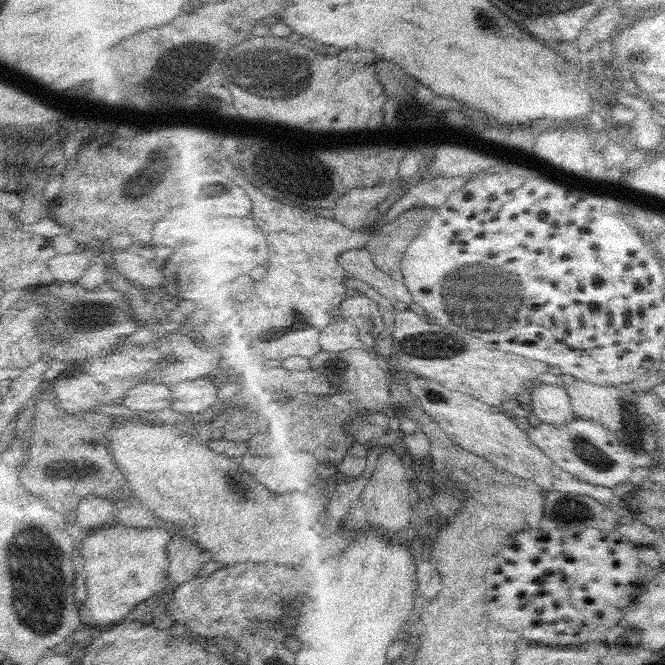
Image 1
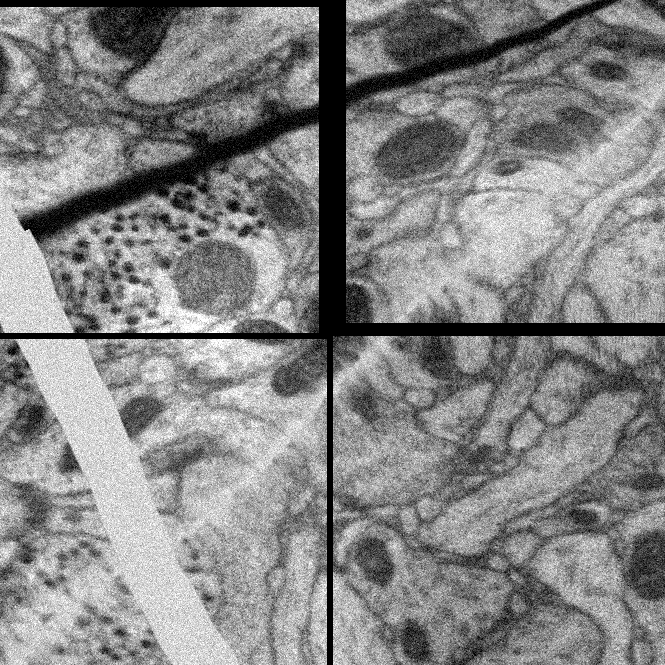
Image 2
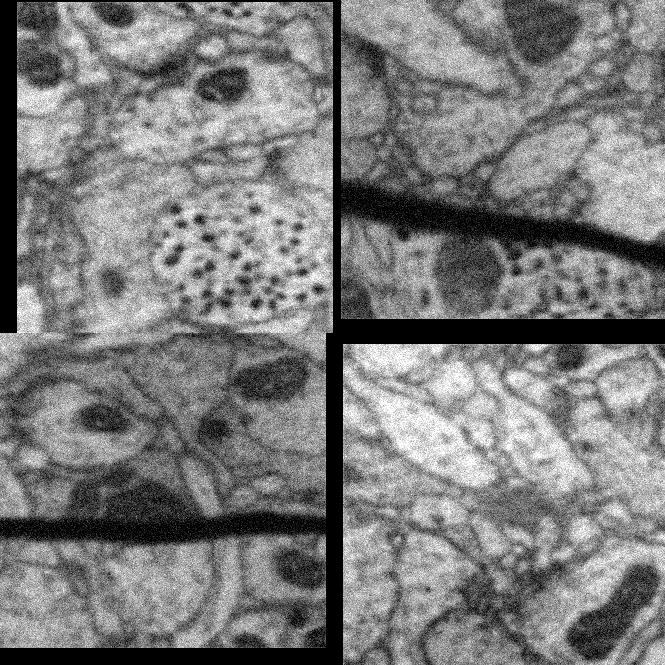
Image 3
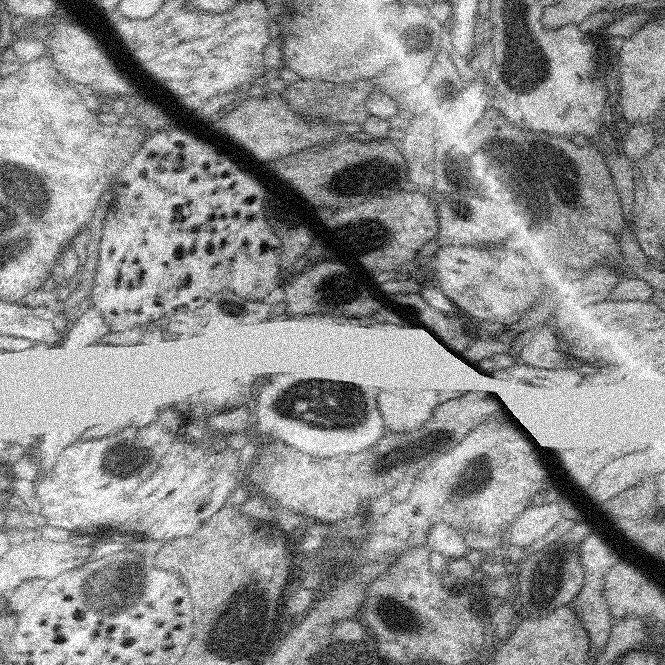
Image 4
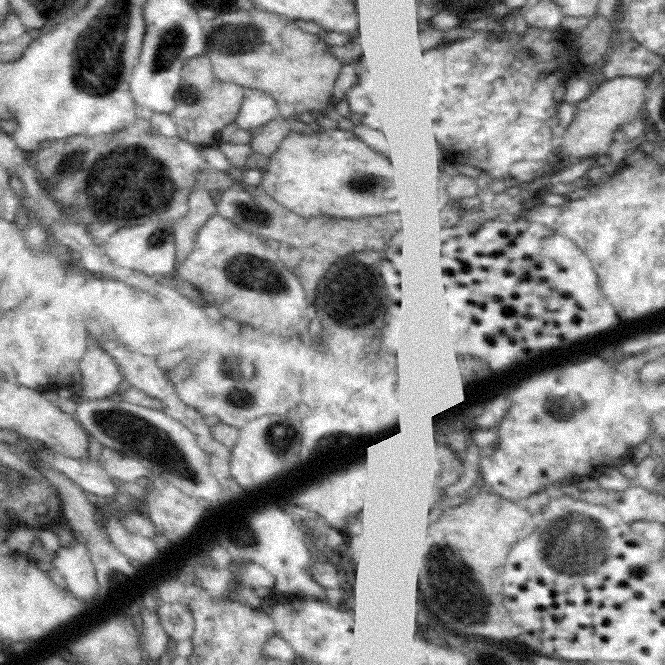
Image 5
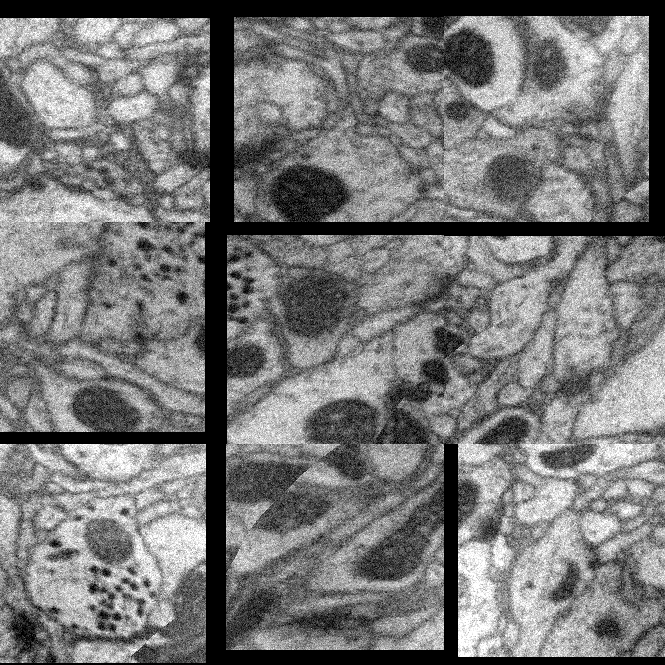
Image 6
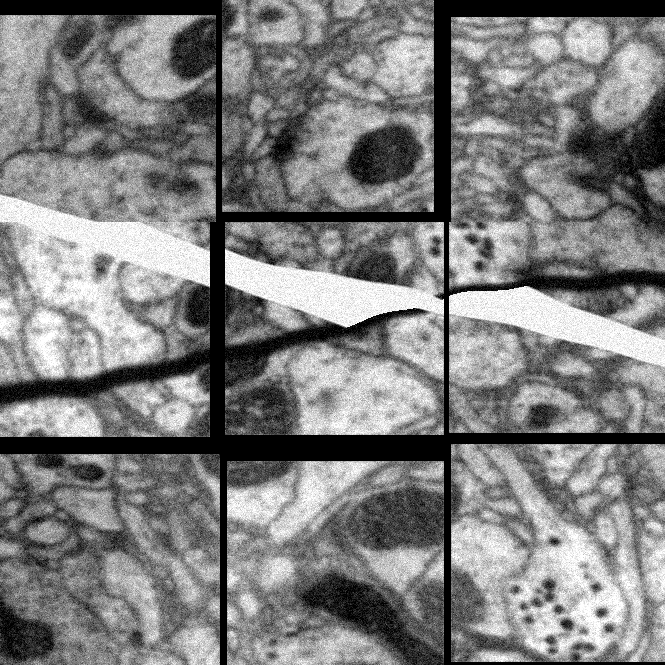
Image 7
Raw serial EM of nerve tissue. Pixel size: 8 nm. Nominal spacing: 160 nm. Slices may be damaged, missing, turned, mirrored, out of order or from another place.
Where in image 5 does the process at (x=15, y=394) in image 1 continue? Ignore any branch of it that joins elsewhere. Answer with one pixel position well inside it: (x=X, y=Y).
(x=36, y=344)

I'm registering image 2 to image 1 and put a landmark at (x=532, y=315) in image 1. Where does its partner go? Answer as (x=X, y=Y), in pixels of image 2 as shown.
(x=167, y=292)

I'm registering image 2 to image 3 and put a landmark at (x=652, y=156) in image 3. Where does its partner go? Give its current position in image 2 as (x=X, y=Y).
(x=49, y=167)

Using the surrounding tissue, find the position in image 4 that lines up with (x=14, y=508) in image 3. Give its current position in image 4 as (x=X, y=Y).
(x=625, y=182)

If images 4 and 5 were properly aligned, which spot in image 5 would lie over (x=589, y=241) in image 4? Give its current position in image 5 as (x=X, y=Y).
(x=40, y=230)

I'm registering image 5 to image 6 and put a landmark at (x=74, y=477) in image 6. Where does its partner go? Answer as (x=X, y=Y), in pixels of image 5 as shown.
(x=606, y=472)

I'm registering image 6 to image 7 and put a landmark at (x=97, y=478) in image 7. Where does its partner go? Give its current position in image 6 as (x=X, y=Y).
(x=545, y=467)

